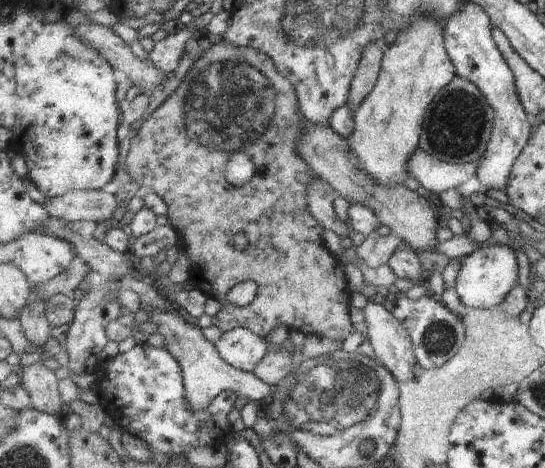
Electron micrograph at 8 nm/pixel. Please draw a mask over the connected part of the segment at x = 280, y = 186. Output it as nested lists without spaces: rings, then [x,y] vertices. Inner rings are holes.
[[[220,41],[220,42],[218,42],[218,43],[217,43],[217,44],[215,44],[215,45],[209,45],[209,46],[208,46],[208,47],[207,47],[207,48],[206,48],[206,51],[205,51],[205,54],[204,54],[204,55],[203,55],[203,56],[201,56],[201,58],[199,58],[199,60],[197,60],[197,62],[195,62],[195,66],[193,66],[193,70],[191,70],[191,72],[189,72],[189,75],[188,75],[188,76],[185,76],[185,82],[183,82],[183,84],[181,84],[181,86],[179,86],[179,90],[177,90],[177,92],[175,92],[175,94],[174,94],[174,95],[173,95],[173,96],[171,96],[171,98],[169,98],[169,100],[167,100],[167,102],[165,102],[165,103],[164,103],[164,104],[163,104],[163,105],[162,105],[162,106],[161,106],[161,107],[160,107],[160,108],[157,108],[157,110],[155,110],[155,112],[153,112],[153,114],[151,114],[151,117],[150,117],[150,118],[149,118],[149,119],[148,119],[148,120],[147,120],[147,121],[146,121],[146,122],[145,122],[145,123],[143,123],[143,124],[142,124],[142,126],[141,126],[141,128],[140,128],[140,129],[139,129],[139,130],[138,130],[138,131],[137,131],[137,133],[135,133],[135,135],[134,135],[134,136],[133,136],[133,138],[132,138],[132,141],[131,141],[131,144],[130,144],[130,145],[129,145],[129,148],[130,148],[130,152],[129,152],[129,155],[128,155],[128,162],[127,162],[127,169],[128,169],[128,172],[127,172],[127,175],[128,175],[128,176],[129,176],[129,177],[130,177],[130,178],[132,178],[132,179],[134,179],[134,180],[135,180],[135,181],[137,181],[137,182],[138,182],[138,183],[139,183],[139,185],[140,185],[140,186],[141,186],[141,188],[142,188],[142,191],[146,191],[146,190],[147,190],[147,191],[150,191],[150,192],[152,192],[152,193],[154,193],[154,194],[155,194],[155,195],[158,195],[158,196],[159,196],[159,197],[161,197],[161,199],[162,199],[162,200],[163,200],[163,201],[164,201],[164,202],[165,202],[165,203],[166,203],[166,205],[167,205],[167,207],[168,207],[168,216],[167,216],[167,217],[168,217],[168,218],[169,218],[169,219],[170,219],[170,220],[171,220],[171,221],[172,221],[172,222],[173,222],[173,224],[172,224],[172,225],[171,225],[171,226],[172,226],[172,228],[173,228],[173,229],[174,229],[174,230],[175,230],[175,231],[176,231],[176,232],[177,232],[177,233],[178,233],[178,237],[179,237],[179,238],[180,238],[180,239],[181,239],[181,241],[180,241],[180,242],[181,242],[181,244],[182,244],[182,246],[183,246],[183,248],[184,248],[184,250],[185,250],[185,252],[186,252],[186,253],[187,253],[187,254],[188,254],[188,257],[189,257],[189,260],[190,260],[190,261],[191,261],[191,268],[190,268],[190,271],[189,271],[189,273],[190,273],[190,277],[189,277],[189,279],[190,279],[190,280],[194,280],[194,281],[195,281],[195,284],[196,284],[196,286],[197,286],[197,288],[198,288],[198,289],[199,289],[199,290],[200,290],[200,291],[202,291],[202,292],[203,292],[203,293],[204,293],[204,294],[205,294],[205,295],[209,295],[209,296],[210,296],[210,297],[212,297],[212,298],[215,298],[215,299],[216,299],[216,300],[217,300],[217,301],[220,301],[220,302],[224,302],[224,301],[225,301],[225,300],[227,300],[227,298],[225,298],[225,296],[229,296],[229,292],[231,292],[231,290],[233,290],[233,288],[235,288],[235,286],[237,286],[237,284],[239,284],[239,282],[247,282],[247,281],[248,281],[248,280],[251,280],[251,281],[253,281],[253,282],[254,282],[254,283],[255,283],[255,284],[257,284],[257,286],[258,286],[258,292],[257,292],[257,296],[256,296],[256,297],[255,297],[255,298],[254,298],[254,300],[253,300],[253,301],[252,301],[252,303],[250,303],[250,304],[249,304],[249,305],[248,305],[248,306],[246,306],[246,307],[241,307],[241,306],[235,306],[235,305],[231,305],[231,304],[228,304],[228,303],[227,303],[227,302],[226,302],[226,301],[225,301],[225,302],[224,302],[224,305],[223,305],[223,306],[222,306],[222,307],[223,307],[223,308],[221,308],[221,310],[220,310],[220,311],[219,311],[219,312],[218,312],[218,313],[217,313],[217,314],[216,314],[216,316],[215,316],[215,317],[214,317],[214,318],[213,318],[213,325],[214,325],[214,326],[217,326],[217,327],[218,327],[218,328],[219,328],[219,329],[220,329],[220,330],[221,330],[221,331],[222,331],[222,332],[223,332],[223,333],[225,333],[225,332],[230,332],[230,331],[231,331],[231,330],[234,330],[234,329],[235,329],[235,328],[240,328],[240,327],[244,327],[244,328],[247,328],[247,329],[250,329],[250,330],[251,330],[251,332],[255,332],[255,333],[257,333],[257,334],[258,334],[258,336],[261,336],[261,337],[262,337],[262,338],[263,338],[263,339],[265,339],[265,340],[266,340],[266,341],[269,341],[269,338],[270,338],[270,334],[271,334],[271,332],[273,332],[273,328],[279,328],[279,326],[285,326],[285,328],[287,328],[287,329],[289,329],[289,330],[290,330],[290,331],[297,331],[297,332],[301,332],[301,333],[303,333],[303,334],[304,334],[304,335],[305,335],[305,336],[307,336],[307,335],[309,335],[309,336],[319,336],[319,338],[329,338],[329,340],[339,340],[339,342],[343,342],[343,340],[345,340],[345,338],[349,338],[349,336],[351,336],[351,334],[352,334],[352,333],[353,333],[353,332],[354,332],[354,331],[355,331],[355,327],[354,327],[354,324],[353,324],[353,322],[352,322],[352,321],[351,321],[351,314],[350,314],[350,311],[351,311],[351,308],[352,308],[352,307],[351,307],[351,304],[349,304],[349,302],[348,302],[348,300],[351,300],[351,294],[350,294],[350,290],[349,290],[349,284],[347,284],[347,278],[345,278],[345,270],[343,270],[343,268],[344,268],[344,266],[345,266],[345,265],[344,265],[344,264],[343,264],[343,263],[342,263],[342,262],[341,262],[341,261],[340,261],[340,260],[337,260],[337,258],[335,258],[335,255],[333,255],[333,254],[331,254],[331,252],[329,252],[329,250],[328,250],[328,249],[327,249],[327,246],[325,246],[325,240],[323,240],[323,232],[325,232],[325,228],[324,228],[324,227],[323,227],[323,226],[322,226],[322,225],[321,225],[321,224],[319,224],[319,222],[318,222],[318,221],[317,221],[317,220],[316,220],[316,219],[315,219],[315,218],[314,218],[314,216],[313,216],[313,214],[311,214],[311,212],[310,212],[310,208],[309,208],[309,204],[307,204],[307,190],[309,190],[309,184],[311,184],[311,182],[315,182],[315,180],[317,180],[317,178],[319,178],[319,176],[317,176],[317,174],[315,174],[315,170],[313,170],[313,168],[311,168],[311,166],[310,166],[310,165],[309,165],[309,164],[307,164],[307,162],[306,162],[306,161],[305,161],[305,160],[303,160],[303,158],[302,158],[302,157],[301,157],[301,154],[299,154],[299,153],[298,153],[298,145],[299,145],[299,136],[302,136],[302,128],[301,128],[301,124],[303,124],[303,121],[302,121],[302,118],[303,118],[303,117],[304,117],[304,116],[303,116],[303,108],[302,108],[302,106],[301,106],[301,105],[300,105],[300,104],[299,104],[299,98],[298,98],[298,94],[297,94],[297,93],[296,93],[296,92],[295,92],[295,88],[294,88],[294,85],[293,85],[293,84],[291,84],[291,82],[290,82],[290,81],[289,81],[289,80],[287,80],[287,78],[286,78],[286,77],[285,77],[285,76],[283,76],[283,74],[282,74],[282,73],[279,73],[279,72],[278,72],[278,69],[277,69],[277,68],[276,68],[276,67],[275,67],[275,64],[274,64],[274,61],[273,61],[273,60],[272,60],[272,59],[271,59],[271,58],[270,58],[270,57],[269,57],[269,56],[268,56],[268,55],[267,55],[267,54],[264,54],[264,53],[263,53],[263,52],[262,52],[262,51],[259,51],[259,52],[258,52],[258,51],[257,51],[257,50],[253,50],[253,49],[251,49],[251,48],[237,48],[237,46],[233,46],[233,44],[227,44],[227,42],[223,42],[223,41]],[[241,150],[243,150],[243,151],[245,151],[245,152],[246,152],[246,154],[247,154],[247,156],[249,156],[249,158],[251,158],[251,160],[253,160],[253,162],[255,162],[255,167],[256,167],[256,168],[257,168],[257,172],[255,172],[255,176],[253,176],[253,178],[251,178],[251,182],[247,182],[247,184],[243,184],[243,186],[233,186],[233,184],[229,184],[229,182],[227,182],[227,178],[225,178],[225,170],[227,170],[227,164],[229,164],[229,158],[231,158],[231,156],[232,156],[232,154],[233,154],[233,153],[235,153],[235,152],[241,152]],[[239,234],[245,234],[245,236],[247,236],[247,238],[249,238],[249,240],[248,240],[248,245],[247,245],[247,246],[246,246],[246,248],[245,248],[245,249],[244,249],[244,250],[237,250],[237,248],[235,248],[235,236],[239,236]]]

